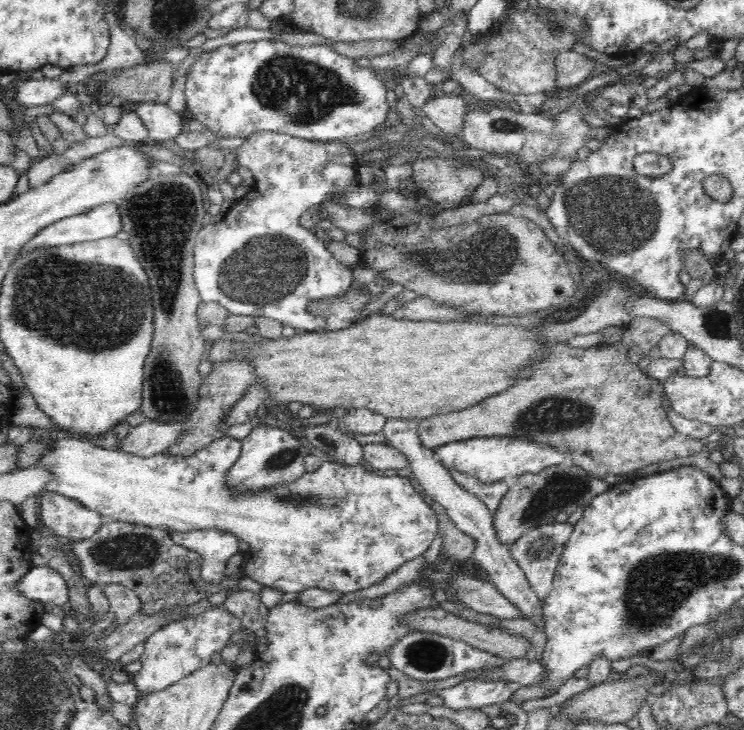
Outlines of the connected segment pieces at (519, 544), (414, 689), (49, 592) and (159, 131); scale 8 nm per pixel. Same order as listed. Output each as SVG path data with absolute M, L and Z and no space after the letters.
M550 521L542 526L532 528L530 532L523 534L518 540L509 544L510 553L518 561L521 569L525 572L525 577L529 580L529 585L538 596L540 601L546 600L553 587L555 570L560 564L565 544L568 542L573 531L573 525L566 522Z
M392 665L384 669L384 671L390 676L390 681L398 685L396 687L398 691L396 700L398 701L410 698L410 696L414 696L414 694L425 693L432 690L432 688L456 688L458 683L461 683L465 679L474 678L476 674L478 674L478 672L474 670L468 670L468 672L450 676L450 678L446 678L446 680L414 680L414 678L410 678L410 676L406 676L404 672L396 670Z
M33 566L16 587L31 600L38 600L45 606L53 604L63 607L71 598L68 581L50 566Z
M144 102L136 111L148 127L151 142L161 144L176 138L182 132L182 120L185 115L177 114L166 104Z

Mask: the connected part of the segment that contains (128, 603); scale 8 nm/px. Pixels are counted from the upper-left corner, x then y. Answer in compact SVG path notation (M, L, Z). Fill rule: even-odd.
M106 584L105 592L110 604L108 614L111 614L111 621L116 622L116 626L126 624L132 616L140 613L143 605L133 590L117 584Z

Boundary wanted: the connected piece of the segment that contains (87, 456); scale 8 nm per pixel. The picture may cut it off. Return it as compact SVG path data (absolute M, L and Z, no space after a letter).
M35 428L31 438L34 437L52 437L56 441L57 448L50 452L39 464L45 468L54 471L54 480L46 486L46 490L62 493L68 498L77 500L90 510L99 512L106 518L112 518L115 521L126 522L134 526L145 526L153 530L166 530L170 532L196 532L196 530L219 530L234 535L237 540L248 542L250 549L250 562L245 568L242 568L244 576L252 578L256 582L263 584L264 587L270 587L286 593L299 594L307 588L322 588L326 590L338 590L343 594L356 592L357 590L368 588L374 584L379 584L387 578L389 574L395 572L400 566L418 558L424 554L437 535L438 519L437 514L430 505L430 501L425 497L412 478L402 477L400 475L384 476L370 469L365 463L356 464L356 466L346 466L334 462L323 462L322 467L314 472L305 472L302 476L279 485L270 485L261 489L238 489L230 485L228 474L232 471L234 464L240 459L242 453L242 443L234 437L224 434L214 437L205 447L194 452L192 456L173 456L173 454L161 453L149 458L132 456L118 450L106 450L91 443L75 439L71 435L66 435L60 431L44 430Z

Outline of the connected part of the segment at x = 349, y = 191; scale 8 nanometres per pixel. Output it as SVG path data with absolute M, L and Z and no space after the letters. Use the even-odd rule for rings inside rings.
M263 131L247 137L246 141L236 149L236 160L238 160L240 165L244 165L252 172L255 180L254 188L252 188L240 202L234 203L228 212L221 215L216 220L213 220L210 224L204 225L197 234L194 249L194 280L196 281L198 291L200 291L201 300L216 301L225 306L230 314L240 314L252 317L266 316L267 318L278 320L282 326L288 325L294 329L300 329L307 332L320 331L326 327L327 318L325 318L325 316L313 314L310 312L310 309L308 309L308 306L310 306L312 302L322 302L322 300L332 300L332 298L340 300L340 298L344 298L344 296L350 292L350 288L356 286L357 283L355 278L352 277L352 269L339 263L333 257L332 252L329 252L328 249L326 249L326 245L324 245L324 241L322 241L320 235L313 234L310 230L302 227L299 223L299 218L307 209L318 209L318 207L326 200L332 200L332 198L336 198L336 200L344 207L373 207L385 189L377 188L373 183L371 185L363 186L359 183L359 179L355 178L357 175L357 158L352 151L350 141L347 140L317 142L298 139L288 134Z

